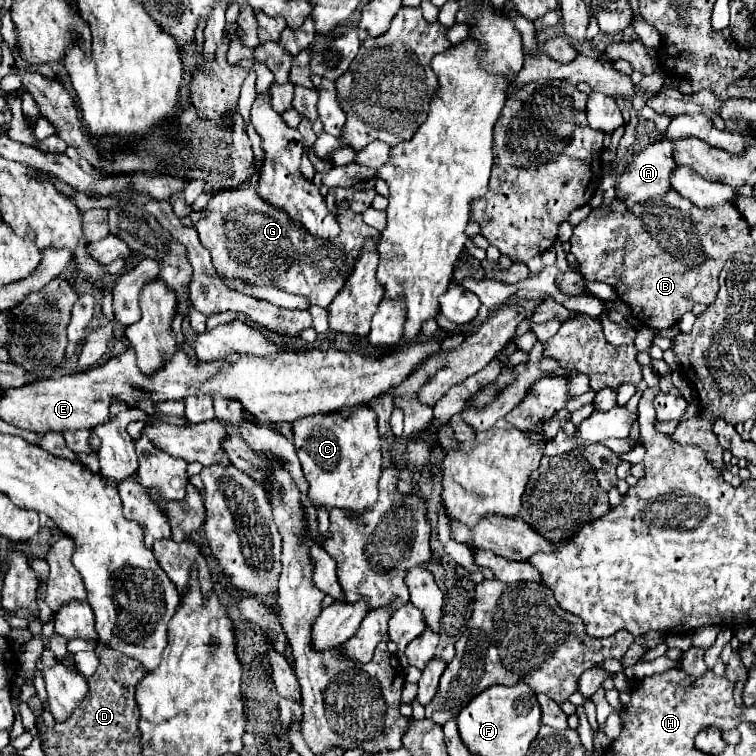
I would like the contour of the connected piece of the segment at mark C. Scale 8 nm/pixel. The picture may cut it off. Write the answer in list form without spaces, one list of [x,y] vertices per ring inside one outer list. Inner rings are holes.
[[[356,408],[348,418],[338,414],[312,414],[296,420],[292,426],[296,454],[302,462],[308,480],[308,498],[314,508],[342,508],[356,516],[376,504],[382,474],[382,440],[372,408]]]

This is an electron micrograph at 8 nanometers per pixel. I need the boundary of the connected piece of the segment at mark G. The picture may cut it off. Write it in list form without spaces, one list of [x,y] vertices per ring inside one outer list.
[[[248,180],[244,186],[238,188],[226,188],[216,192],[210,202],[204,208],[208,212],[206,220],[196,222],[196,230],[200,236],[200,242],[204,248],[210,250],[212,264],[216,268],[216,274],[220,280],[240,280],[244,284],[260,284],[260,286],[274,286],[290,294],[300,294],[310,300],[310,304],[318,306],[328,306],[334,296],[342,290],[342,286],[348,280],[348,274],[352,272],[352,264],[360,256],[362,244],[366,240],[380,242],[380,232],[372,226],[368,226],[362,220],[362,214],[354,212],[352,208],[338,208],[336,210],[336,220],[340,224],[340,234],[332,240],[324,240],[318,236],[312,236],[300,222],[288,216],[286,210],[280,210],[278,206],[272,206],[258,194],[258,182]]]

